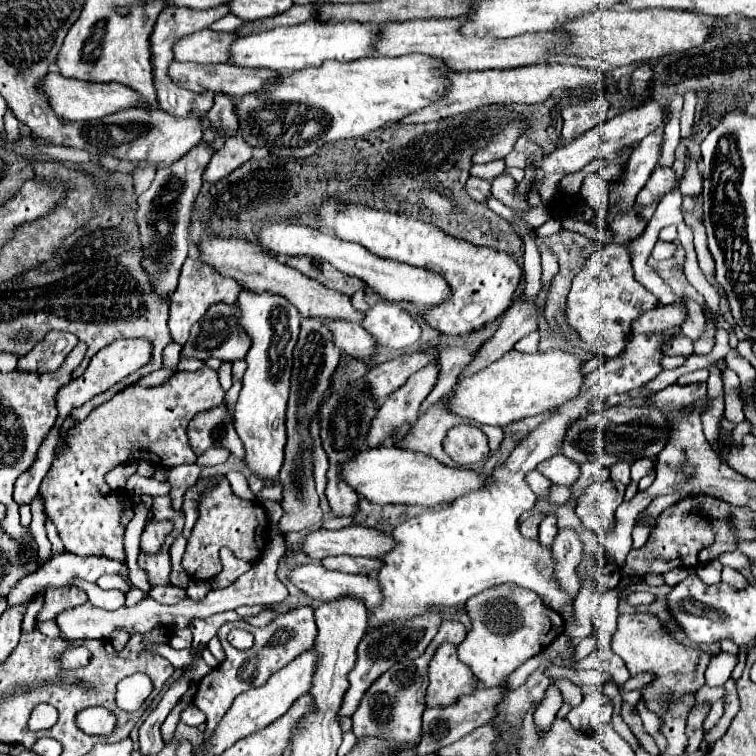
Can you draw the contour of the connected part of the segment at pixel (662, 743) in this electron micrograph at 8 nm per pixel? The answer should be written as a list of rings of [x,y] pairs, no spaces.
[[[642,698],[639,700],[636,709],[643,722],[643,726],[646,732],[654,738],[659,750],[664,751],[667,747],[667,741],[660,732],[661,720],[655,713],[652,713],[646,708]]]

